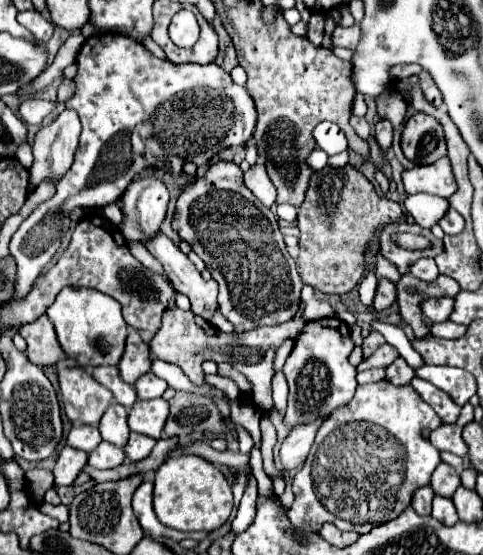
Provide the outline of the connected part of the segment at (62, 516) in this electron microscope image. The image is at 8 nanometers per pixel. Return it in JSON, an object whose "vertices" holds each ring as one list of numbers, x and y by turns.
{"vertices":[[42,502,42,504,38,506,38,510,44,512,44,514,48,514,48,516,52,516,52,518,56,518,58,522,68,522,68,508,66,508,64,504,52,506,52,504,48,504,48,502]]}

